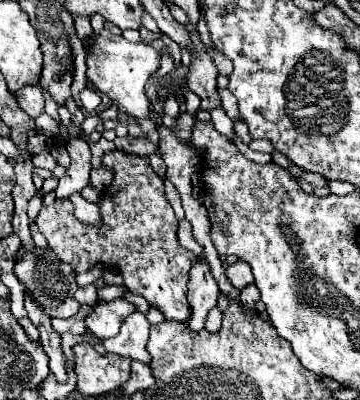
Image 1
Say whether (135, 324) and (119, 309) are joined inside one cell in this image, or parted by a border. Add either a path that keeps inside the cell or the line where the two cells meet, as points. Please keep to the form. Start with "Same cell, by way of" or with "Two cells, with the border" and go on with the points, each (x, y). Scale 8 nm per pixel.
Two cells, with the border (101, 340), (114, 338), (115, 336), (117, 336), (117, 334), (120, 332), (121, 326), (123, 325), (123, 322), (131, 314), (134, 314), (137, 311)

